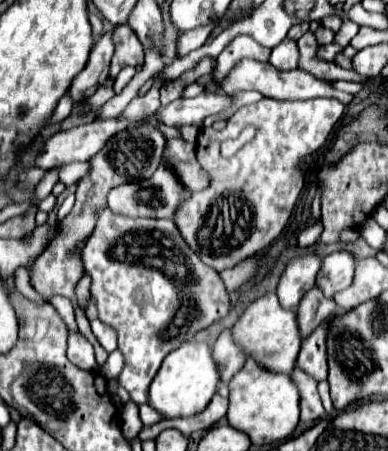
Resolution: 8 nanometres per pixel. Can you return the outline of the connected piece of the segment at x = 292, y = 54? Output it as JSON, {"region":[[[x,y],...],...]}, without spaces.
{"region":[[[284,39],[278,47],[272,49],[272,55],[270,55],[270,63],[282,71],[288,71],[288,69],[296,69],[298,67],[298,47],[296,47],[296,41],[292,39]]]}

